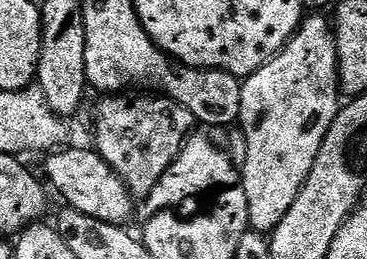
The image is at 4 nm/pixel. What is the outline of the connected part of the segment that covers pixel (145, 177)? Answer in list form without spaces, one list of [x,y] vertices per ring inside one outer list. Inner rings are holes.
[[[110,93],[98,103],[98,108],[94,111],[94,143],[93,146],[98,152],[99,159],[103,159],[105,163],[114,170],[114,174],[122,178],[122,184],[130,190],[131,196],[135,200],[145,200],[146,196],[150,194],[150,190],[160,181],[160,177],[164,177],[164,173],[168,173],[168,169],[176,161],[176,157],[182,152],[182,147],[186,140],[196,131],[196,120],[192,117],[192,113],[188,113],[188,109],[184,109],[184,105],[180,105],[176,101],[166,98],[164,95],[157,93]]]

